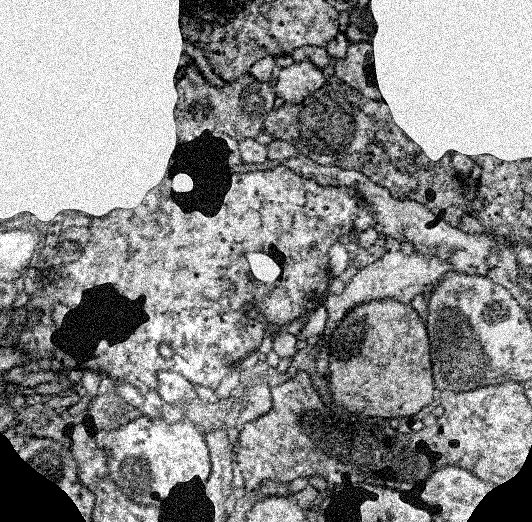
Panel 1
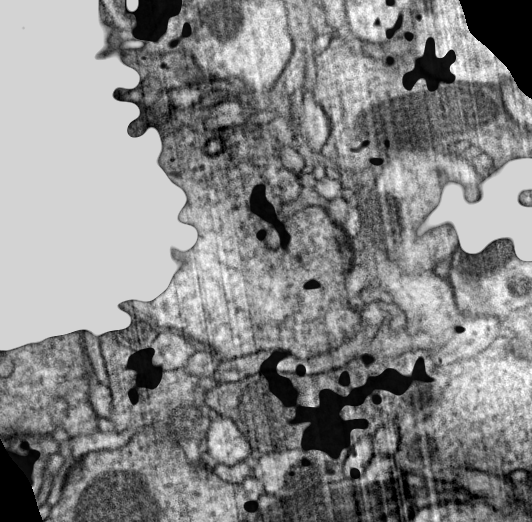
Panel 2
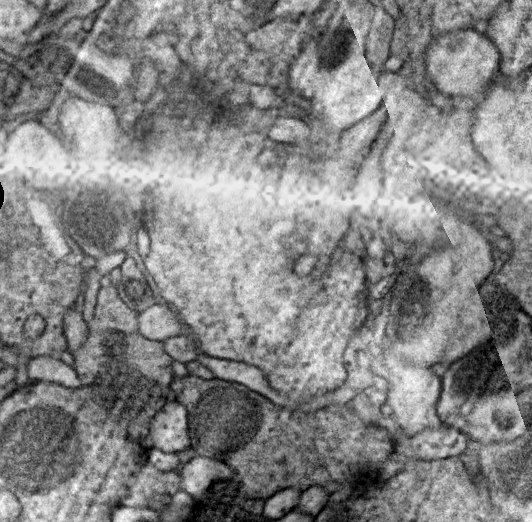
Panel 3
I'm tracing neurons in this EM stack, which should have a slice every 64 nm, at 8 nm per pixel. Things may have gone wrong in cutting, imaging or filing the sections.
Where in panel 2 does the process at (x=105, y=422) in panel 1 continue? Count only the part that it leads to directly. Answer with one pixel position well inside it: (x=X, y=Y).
(x=175, y=71)

